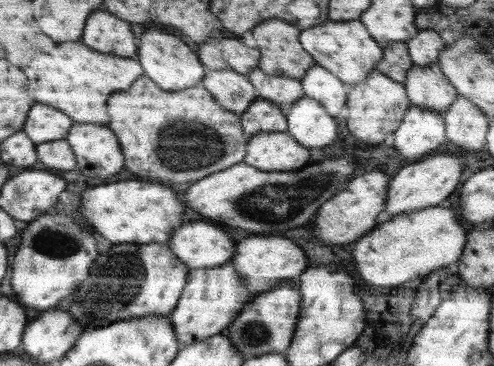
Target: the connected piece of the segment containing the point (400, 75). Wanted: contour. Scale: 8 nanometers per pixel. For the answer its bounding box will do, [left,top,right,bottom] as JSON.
[374,41,414,84]

